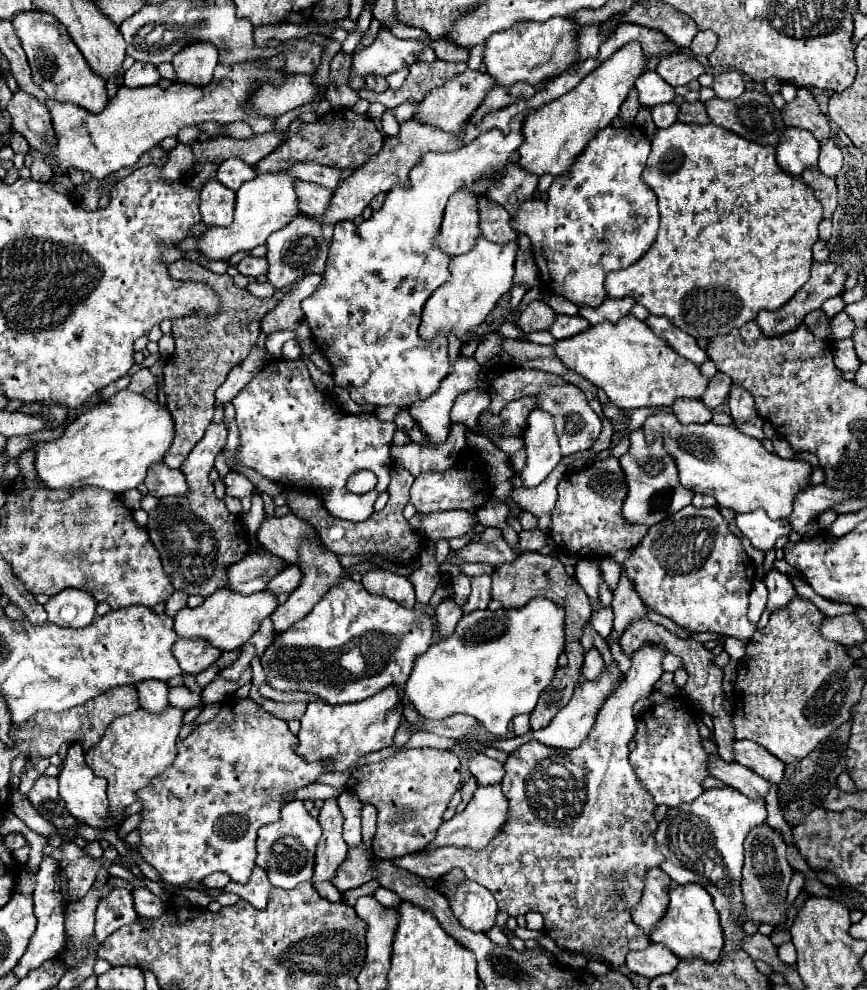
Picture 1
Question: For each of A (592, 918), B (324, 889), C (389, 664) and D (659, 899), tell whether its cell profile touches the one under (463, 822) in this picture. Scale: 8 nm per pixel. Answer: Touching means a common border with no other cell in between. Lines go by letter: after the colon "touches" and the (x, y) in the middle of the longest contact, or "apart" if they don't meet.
A: touches (489, 841)
B: apart
C: apart
D: apart

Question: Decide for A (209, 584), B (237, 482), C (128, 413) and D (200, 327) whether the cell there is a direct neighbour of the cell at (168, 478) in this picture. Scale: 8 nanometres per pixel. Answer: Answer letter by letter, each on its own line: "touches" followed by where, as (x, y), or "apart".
A: touches (183, 493)
B: apart
C: touches (149, 469)
D: touches (171, 468)

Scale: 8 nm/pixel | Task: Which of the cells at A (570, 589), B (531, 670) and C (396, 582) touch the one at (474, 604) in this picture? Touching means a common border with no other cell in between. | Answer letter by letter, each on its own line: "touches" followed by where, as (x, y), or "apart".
A: touches (491, 587)
B: touches (475, 611)
C: apart

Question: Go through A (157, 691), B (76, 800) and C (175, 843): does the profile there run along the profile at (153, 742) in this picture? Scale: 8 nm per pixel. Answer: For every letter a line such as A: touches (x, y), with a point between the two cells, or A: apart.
A: touches (153, 712)
B: touches (100, 777)
C: touches (158, 774)

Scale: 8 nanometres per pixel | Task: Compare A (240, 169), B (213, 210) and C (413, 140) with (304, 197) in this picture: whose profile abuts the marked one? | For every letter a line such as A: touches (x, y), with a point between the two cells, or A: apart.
A: apart
B: apart
C: touches (327, 206)

